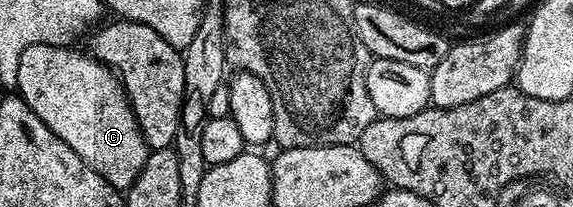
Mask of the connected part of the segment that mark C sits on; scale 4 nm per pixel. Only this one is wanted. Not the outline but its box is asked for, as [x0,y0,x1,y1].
[17,44,149,190]

